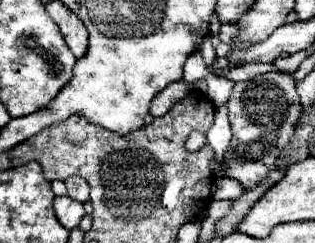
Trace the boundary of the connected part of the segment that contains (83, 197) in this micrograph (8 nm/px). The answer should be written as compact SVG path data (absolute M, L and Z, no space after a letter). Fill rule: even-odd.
M69 177L65 181L67 185L67 195L79 203L87 203L89 201L89 185L81 179L81 177Z

